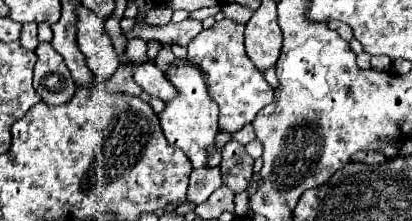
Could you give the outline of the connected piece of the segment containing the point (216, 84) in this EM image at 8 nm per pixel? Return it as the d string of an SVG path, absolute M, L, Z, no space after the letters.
M225 18L215 22L213 28L201 30L201 34L197 34L197 38L187 46L189 62L205 72L209 94L215 94L215 102L219 106L219 132L225 134L235 134L245 124L251 124L257 112L273 100L273 88L245 52L243 32L245 24Z

